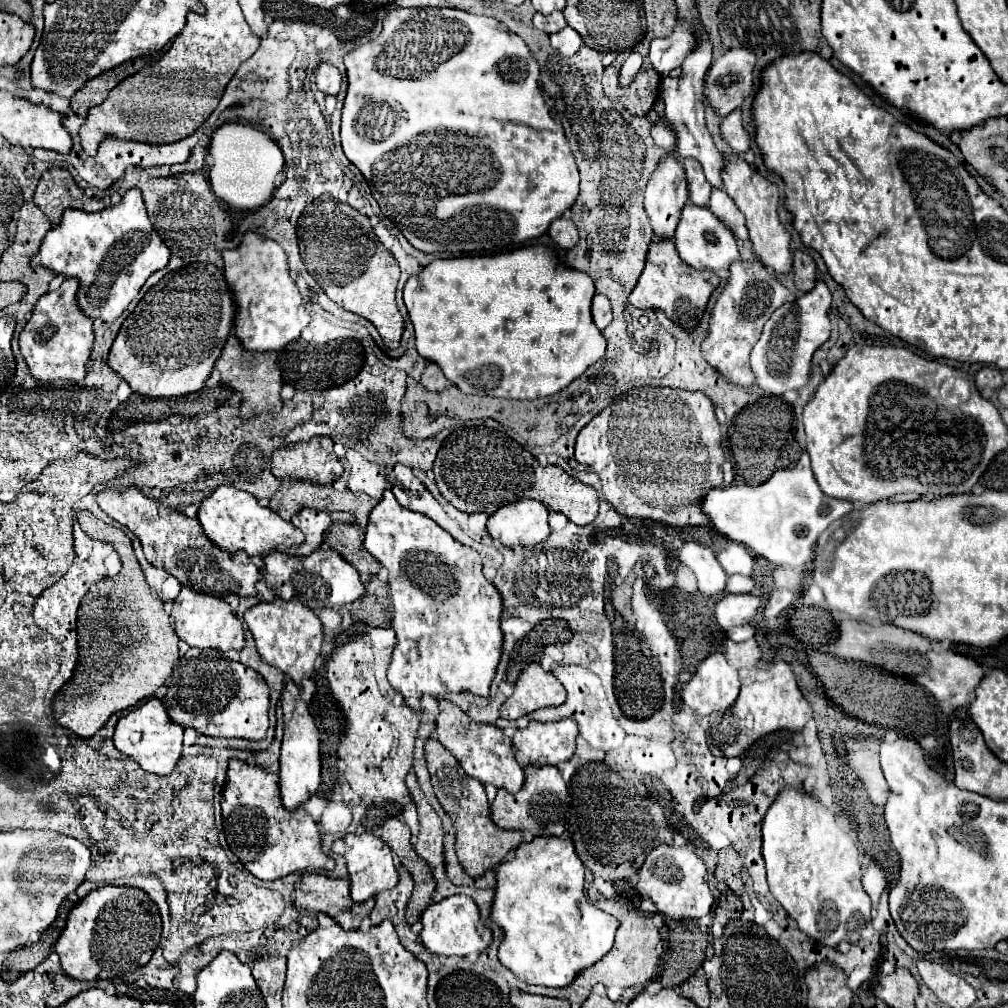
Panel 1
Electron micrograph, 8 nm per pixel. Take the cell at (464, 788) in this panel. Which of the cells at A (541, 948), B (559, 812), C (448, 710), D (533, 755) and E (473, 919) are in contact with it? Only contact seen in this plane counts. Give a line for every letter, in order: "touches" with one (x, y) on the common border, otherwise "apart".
A: touches (509, 856)
B: touches (500, 826)
C: touches (457, 760)
D: apart
E: apart

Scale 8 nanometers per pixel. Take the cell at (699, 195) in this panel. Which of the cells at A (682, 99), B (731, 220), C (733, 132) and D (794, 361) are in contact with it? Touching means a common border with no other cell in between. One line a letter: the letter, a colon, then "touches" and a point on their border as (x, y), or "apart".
A: touches (701, 167)
B: touches (709, 196)
C: apart
D: apart

